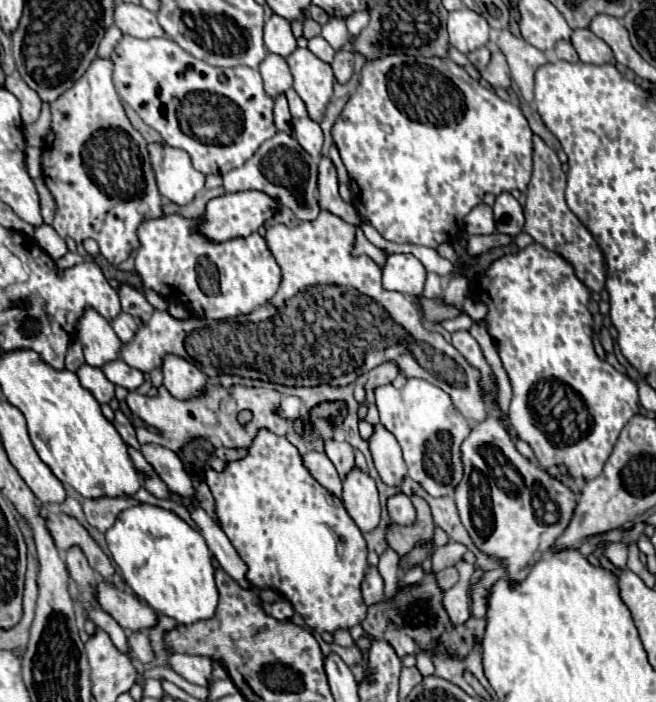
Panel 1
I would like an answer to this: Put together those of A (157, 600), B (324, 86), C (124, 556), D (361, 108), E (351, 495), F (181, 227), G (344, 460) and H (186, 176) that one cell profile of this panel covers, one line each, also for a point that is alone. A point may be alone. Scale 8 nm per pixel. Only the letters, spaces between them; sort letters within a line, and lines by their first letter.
A C
B
D
E
F
G
H

